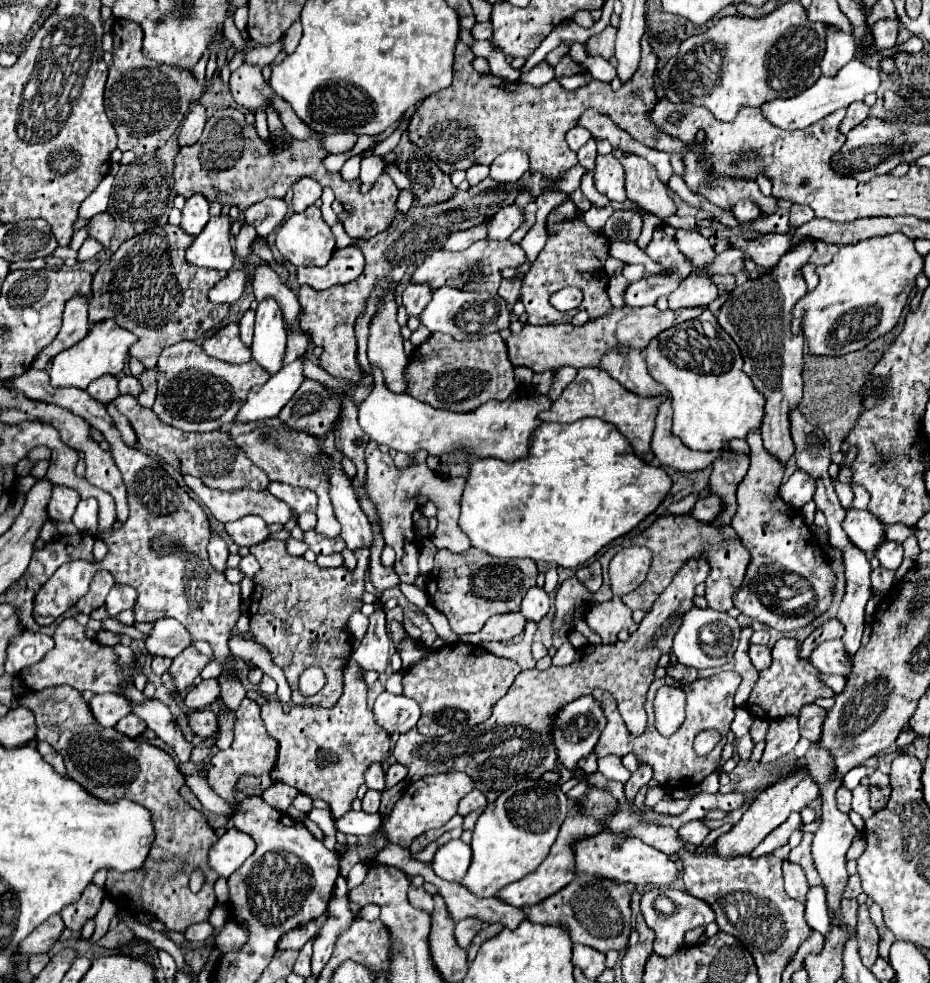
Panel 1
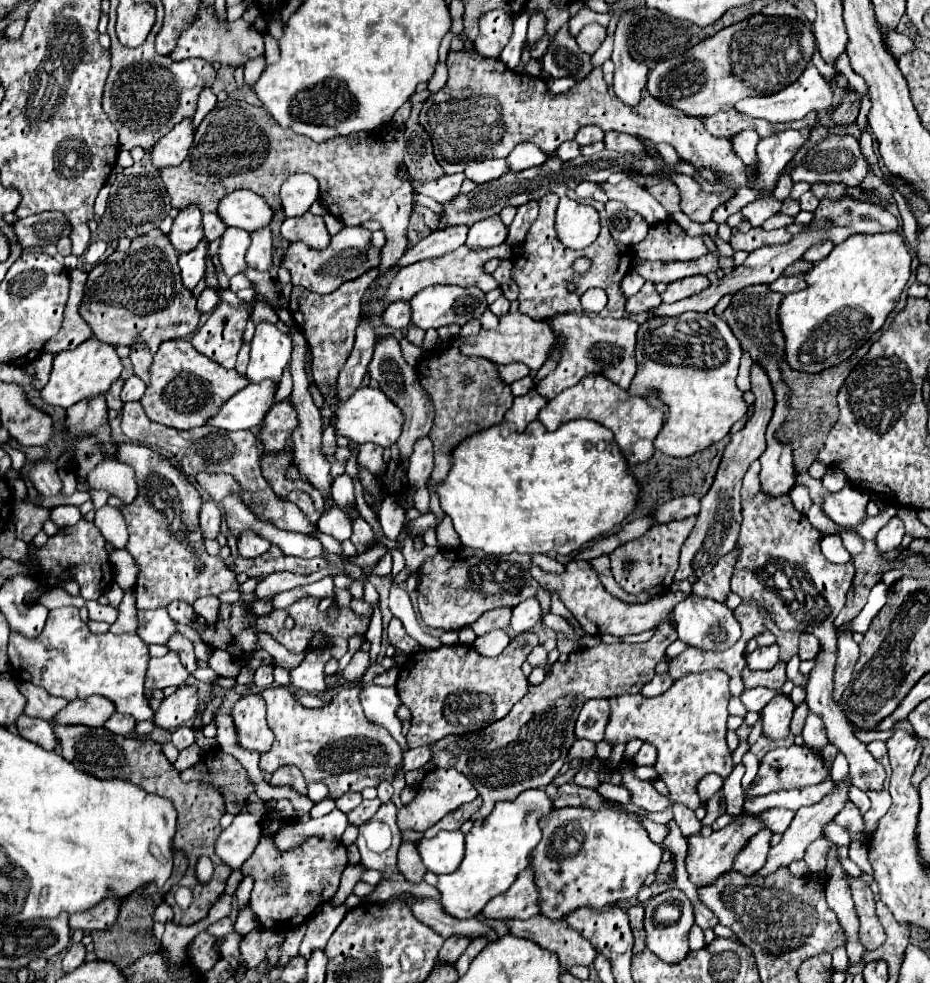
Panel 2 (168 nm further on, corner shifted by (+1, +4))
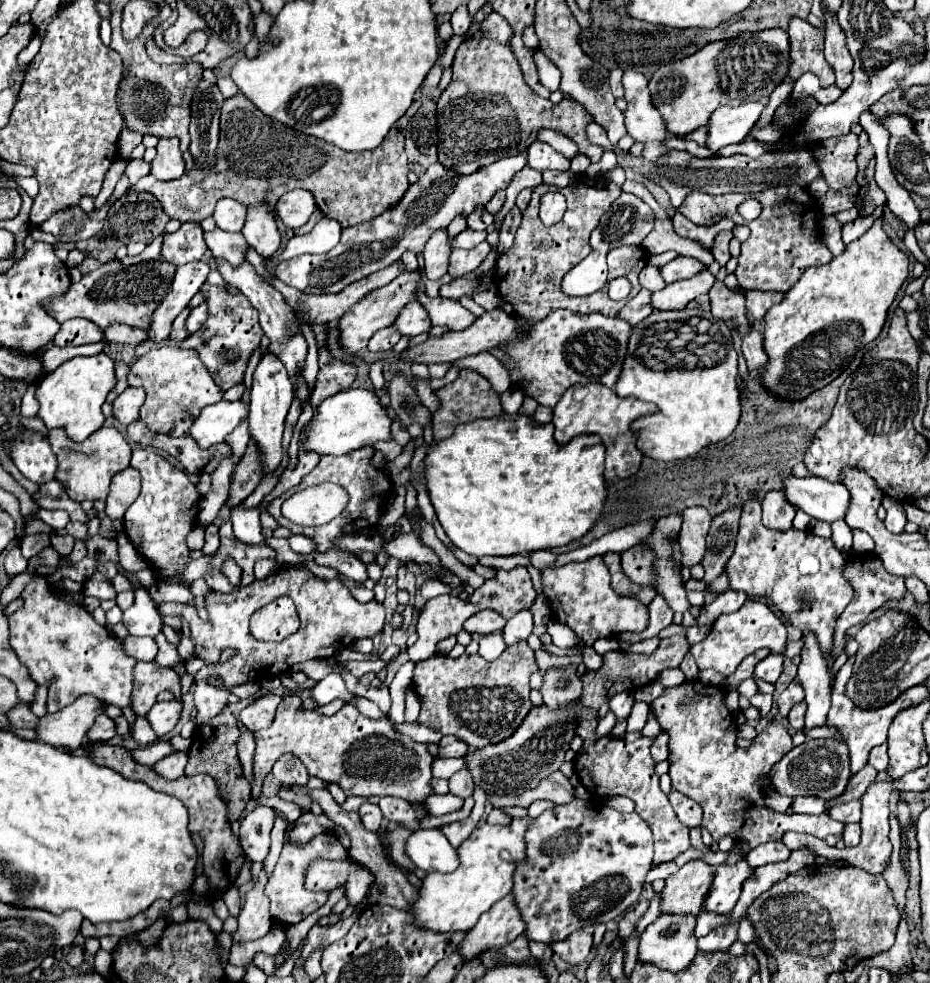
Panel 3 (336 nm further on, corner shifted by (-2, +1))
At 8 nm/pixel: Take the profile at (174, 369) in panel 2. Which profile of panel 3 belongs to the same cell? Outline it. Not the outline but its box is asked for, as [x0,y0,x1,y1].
[127,345,223,437]

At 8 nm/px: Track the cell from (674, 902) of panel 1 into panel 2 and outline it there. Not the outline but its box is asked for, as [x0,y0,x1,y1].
[644,888,694,964]

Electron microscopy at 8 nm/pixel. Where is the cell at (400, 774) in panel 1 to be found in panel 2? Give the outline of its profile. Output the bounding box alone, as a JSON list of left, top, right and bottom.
[404,746,432,770]

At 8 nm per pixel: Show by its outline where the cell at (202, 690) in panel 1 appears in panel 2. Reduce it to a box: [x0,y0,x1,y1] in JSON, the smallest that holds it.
[154,684,198,728]

